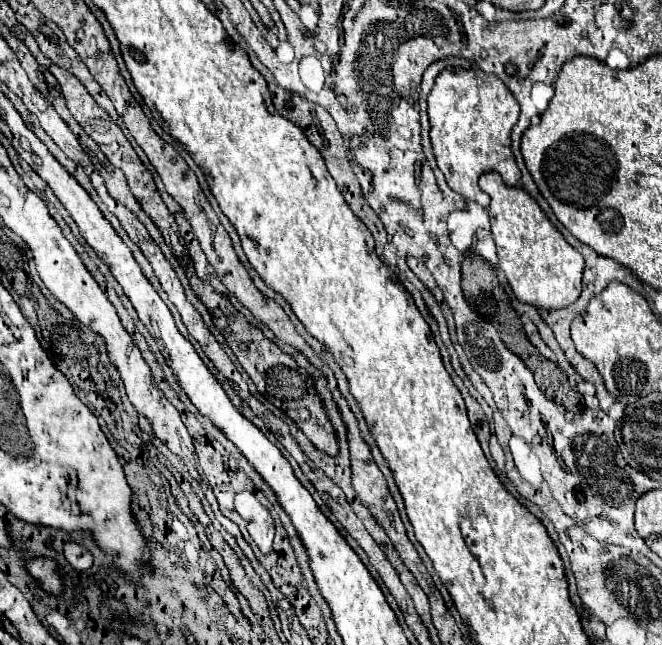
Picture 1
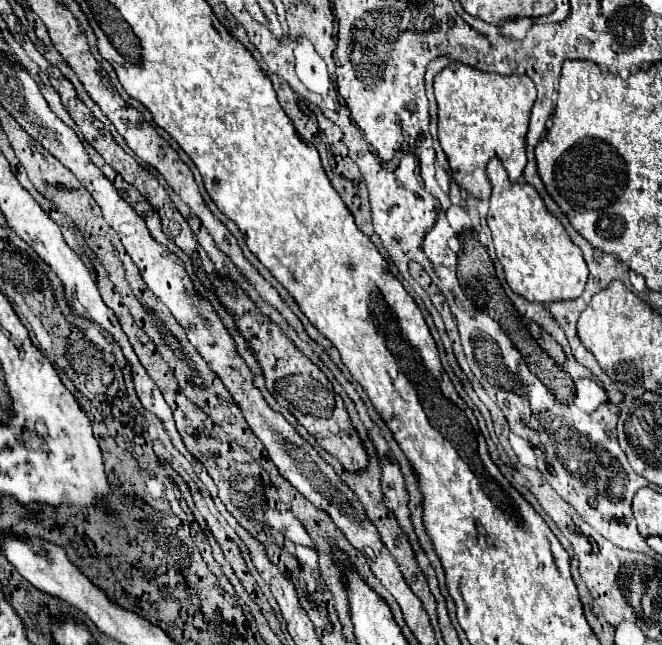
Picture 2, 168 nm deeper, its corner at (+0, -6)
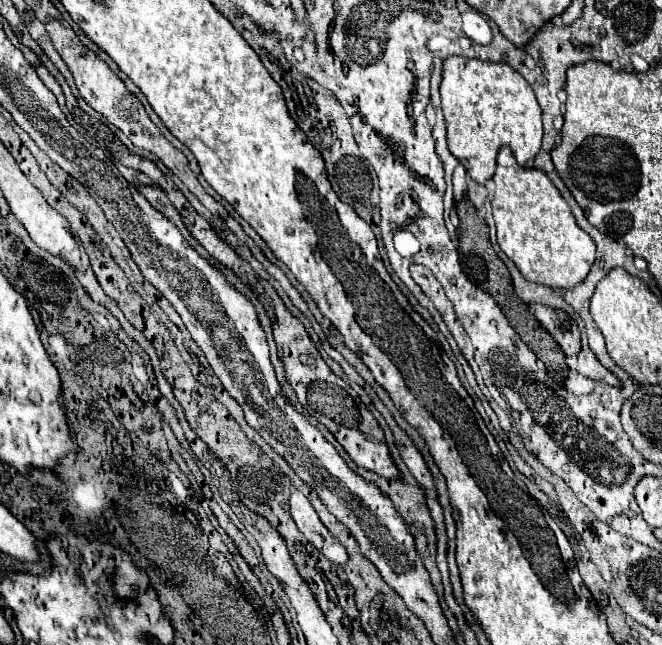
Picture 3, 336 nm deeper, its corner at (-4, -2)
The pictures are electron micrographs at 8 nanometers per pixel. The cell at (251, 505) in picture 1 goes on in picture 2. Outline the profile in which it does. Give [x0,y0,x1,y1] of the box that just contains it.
[266,509,316,549]

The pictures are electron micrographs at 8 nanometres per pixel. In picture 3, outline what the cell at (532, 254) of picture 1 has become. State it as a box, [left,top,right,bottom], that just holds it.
[492,147,596,289]

